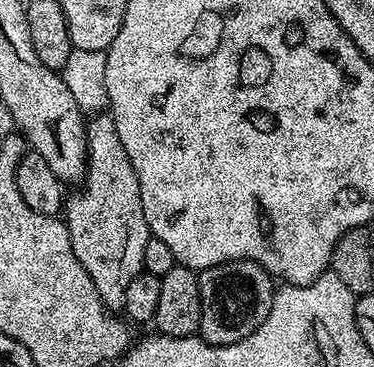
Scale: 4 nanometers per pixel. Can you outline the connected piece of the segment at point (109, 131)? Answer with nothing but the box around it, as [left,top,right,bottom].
[65,115,151,311]

